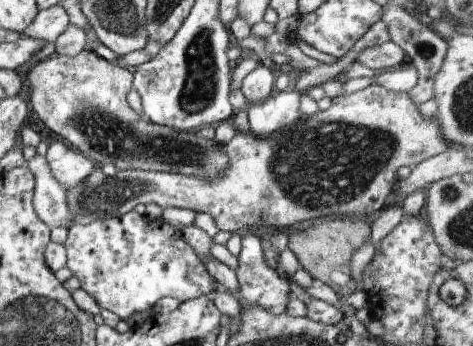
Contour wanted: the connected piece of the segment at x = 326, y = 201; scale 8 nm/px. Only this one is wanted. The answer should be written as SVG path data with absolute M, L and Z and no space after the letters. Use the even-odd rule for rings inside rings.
M372 84L351 95L337 96L326 111L318 111L318 115L280 129L270 137L258 137L251 131L239 132L230 143L220 147L228 155L231 165L228 165L228 169L222 169L214 177L214 183L209 184L200 177L178 172L120 169L112 177L105 177L102 169L94 169L86 181L66 192L68 207L74 215L72 226L121 217L134 210L136 205L146 206L148 203L155 203L162 210L176 207L208 213L220 231L230 233L259 230L263 226L295 228L303 221L319 218L328 212L337 214L350 211L356 215L376 213L383 209L386 197L398 184L397 171L400 167L414 169L451 147L440 129L436 113L432 119L426 119L418 106L410 99L408 92L394 93Z

